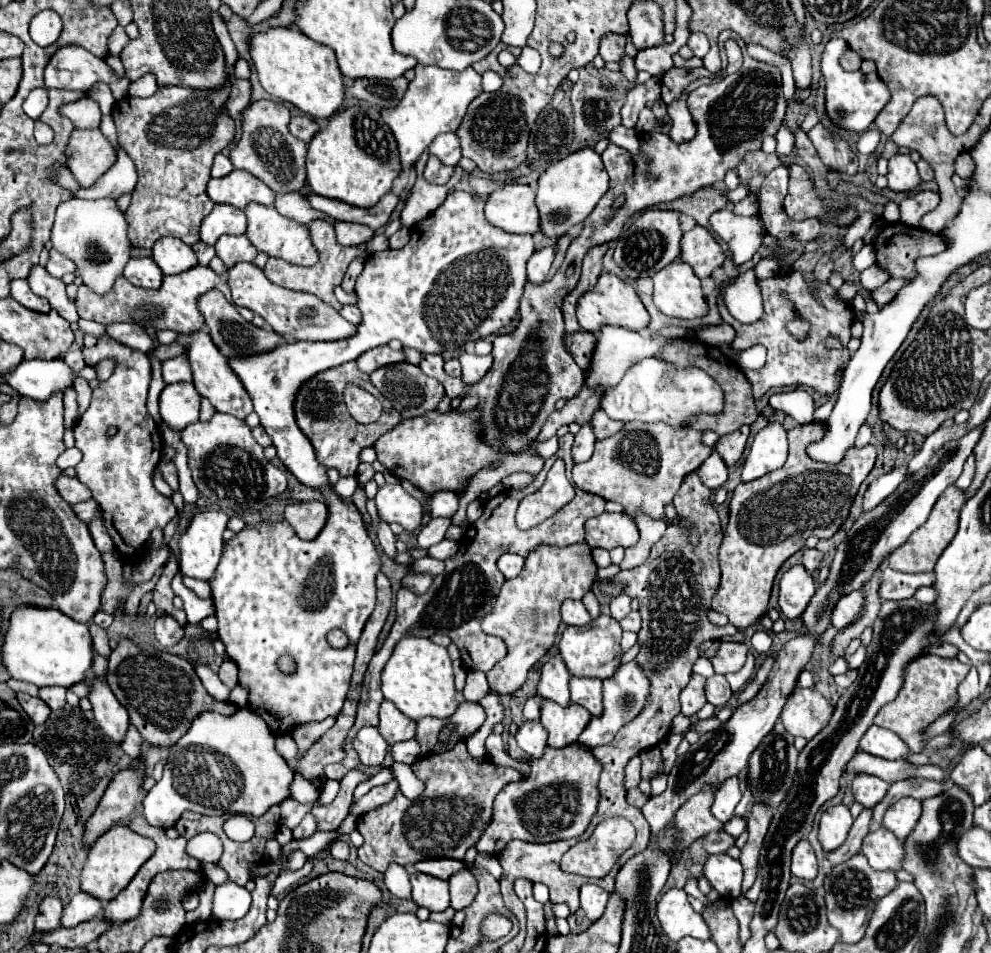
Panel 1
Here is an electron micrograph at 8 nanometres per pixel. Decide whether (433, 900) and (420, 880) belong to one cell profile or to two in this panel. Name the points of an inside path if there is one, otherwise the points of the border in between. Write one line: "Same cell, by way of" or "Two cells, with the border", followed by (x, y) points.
Same cell, by way of (429, 890)

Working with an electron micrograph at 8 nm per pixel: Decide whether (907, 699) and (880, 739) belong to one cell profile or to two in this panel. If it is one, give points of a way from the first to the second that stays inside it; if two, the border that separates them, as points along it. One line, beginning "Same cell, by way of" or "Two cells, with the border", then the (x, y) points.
Two cells, with the border (873, 725), (879, 726), (880, 728), (886, 730), (891, 730), (892, 732), (898, 734), (898, 736), (902, 738), (902, 740), (909, 746), (911, 753)

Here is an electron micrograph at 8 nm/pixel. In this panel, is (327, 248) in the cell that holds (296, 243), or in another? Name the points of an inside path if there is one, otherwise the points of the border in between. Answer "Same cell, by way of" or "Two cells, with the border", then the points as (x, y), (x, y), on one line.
Two cells, with the border (269, 258), (281, 258), (284, 262), (289, 262), (289, 265), (299, 267), (315, 266), (320, 261), (320, 255), (317, 248), (312, 244), (308, 226)

